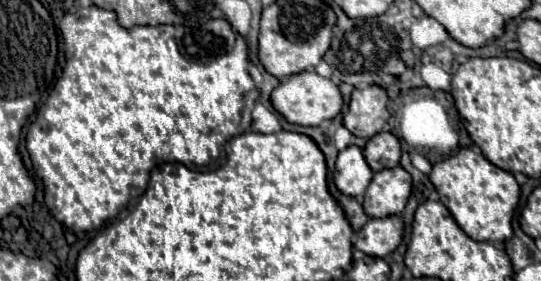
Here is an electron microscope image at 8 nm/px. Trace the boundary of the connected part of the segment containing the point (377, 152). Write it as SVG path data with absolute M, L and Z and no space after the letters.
M380 132L368 140L364 156L374 172L384 168L394 168L402 156L400 140L392 132Z

